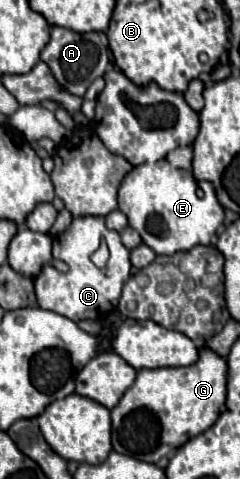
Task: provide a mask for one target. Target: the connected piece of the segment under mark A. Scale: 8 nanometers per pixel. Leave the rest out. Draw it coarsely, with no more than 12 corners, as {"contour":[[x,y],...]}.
{"contour":[[52,27],[40,59],[58,83],[84,97],[106,73],[98,33]]}

